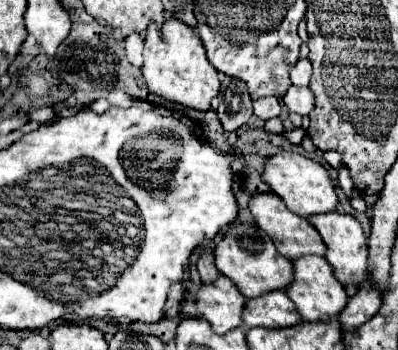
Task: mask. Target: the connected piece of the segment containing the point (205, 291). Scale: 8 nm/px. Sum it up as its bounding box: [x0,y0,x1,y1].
[196,276,246,334]

